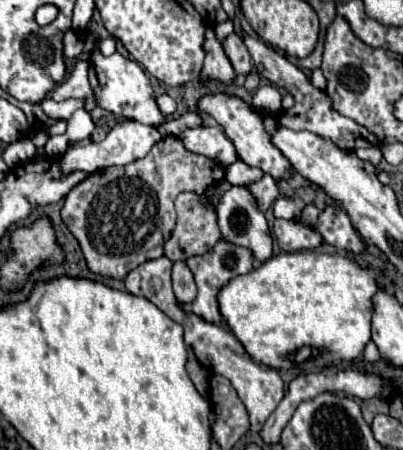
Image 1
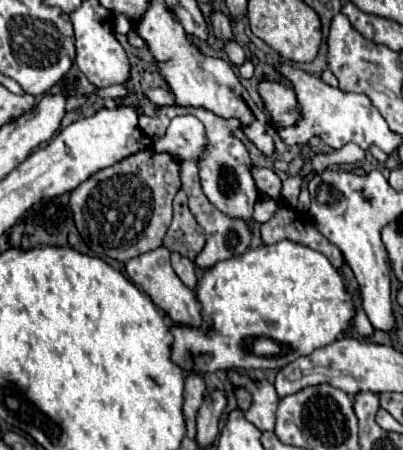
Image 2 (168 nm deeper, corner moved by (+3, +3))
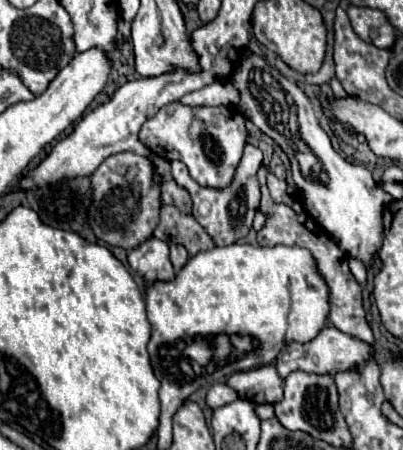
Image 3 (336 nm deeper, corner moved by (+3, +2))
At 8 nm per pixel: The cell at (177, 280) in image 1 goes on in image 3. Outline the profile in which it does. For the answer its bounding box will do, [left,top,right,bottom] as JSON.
[171,244,189,270]

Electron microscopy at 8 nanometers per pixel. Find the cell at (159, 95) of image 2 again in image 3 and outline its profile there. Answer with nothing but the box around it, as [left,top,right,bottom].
[179,82,239,106]

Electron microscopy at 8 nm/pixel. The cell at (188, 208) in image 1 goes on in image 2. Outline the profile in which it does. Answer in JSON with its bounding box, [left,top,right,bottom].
[163,191,205,261]

